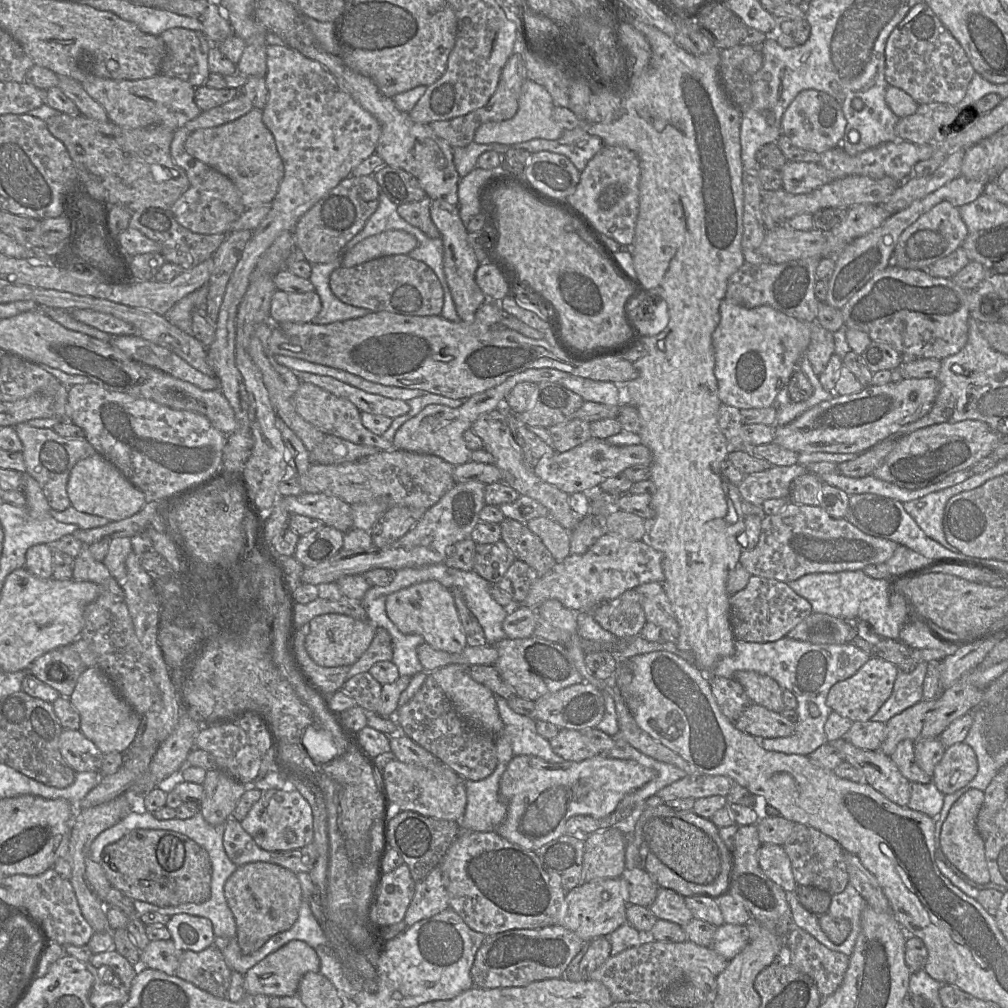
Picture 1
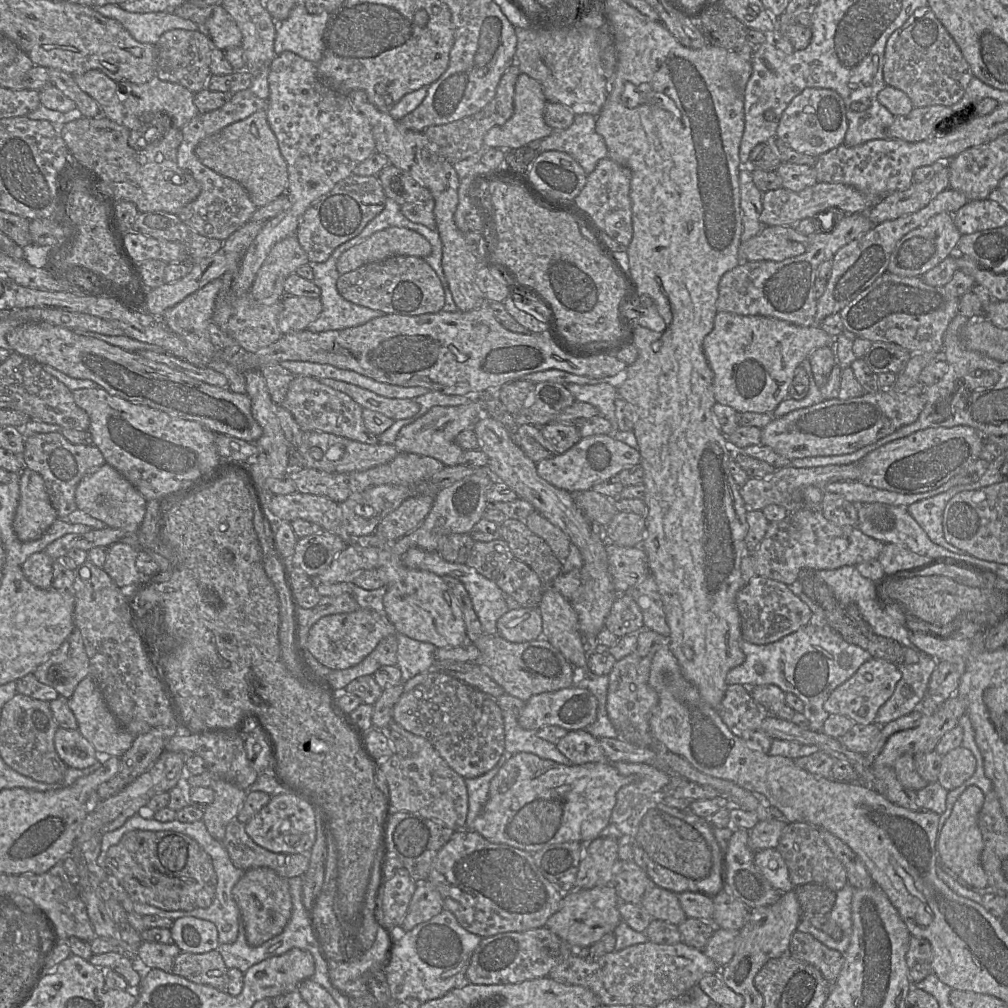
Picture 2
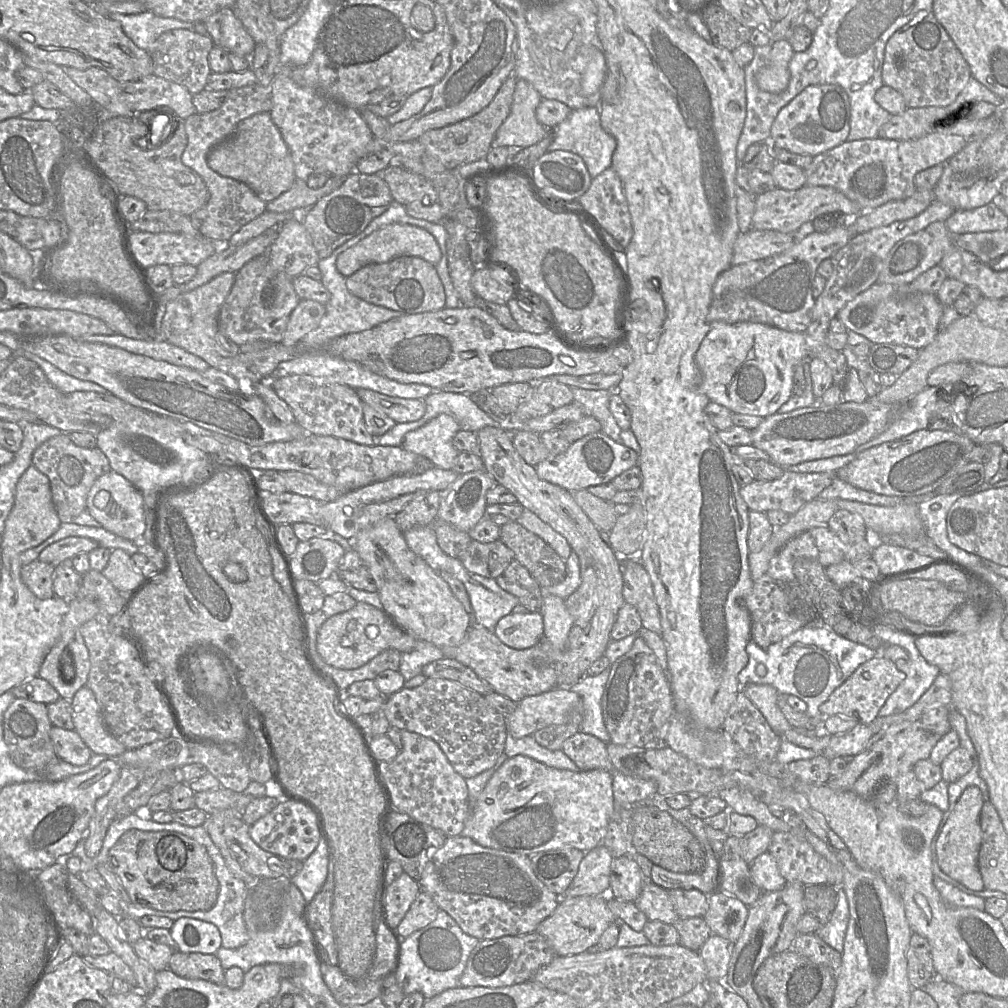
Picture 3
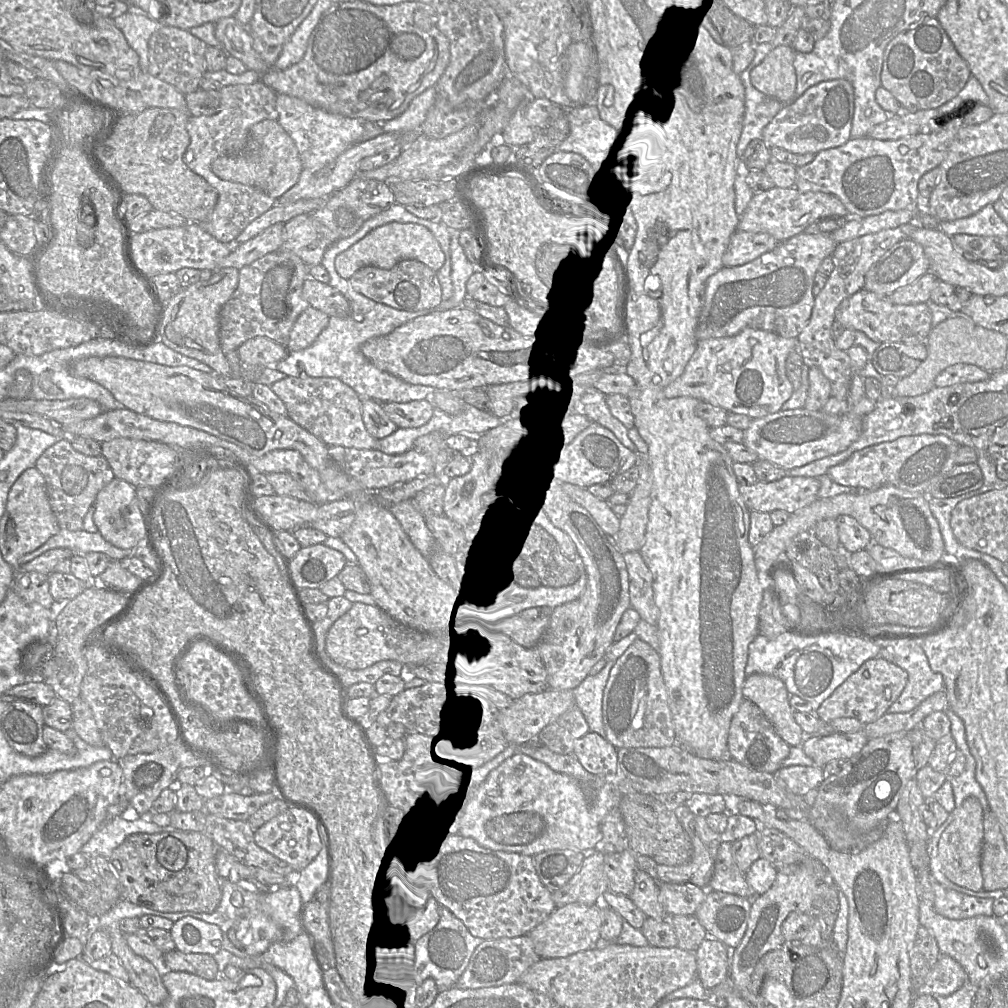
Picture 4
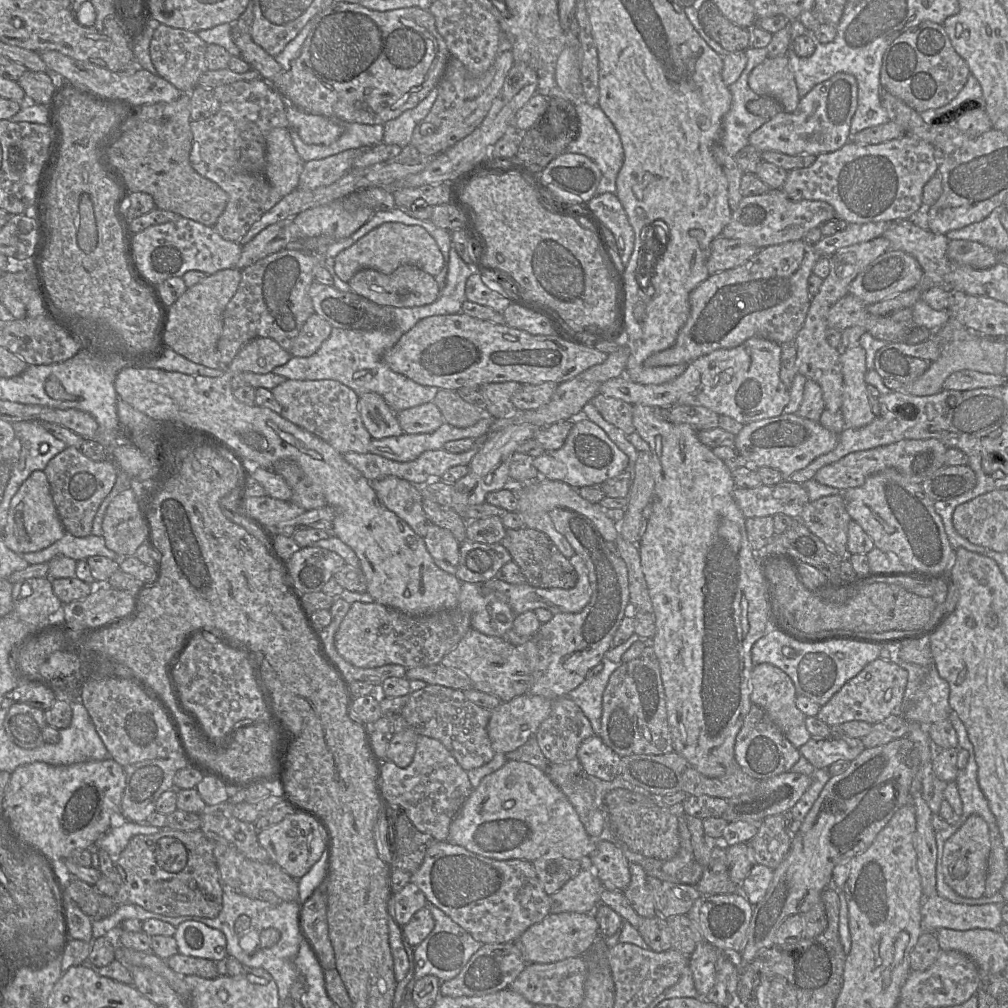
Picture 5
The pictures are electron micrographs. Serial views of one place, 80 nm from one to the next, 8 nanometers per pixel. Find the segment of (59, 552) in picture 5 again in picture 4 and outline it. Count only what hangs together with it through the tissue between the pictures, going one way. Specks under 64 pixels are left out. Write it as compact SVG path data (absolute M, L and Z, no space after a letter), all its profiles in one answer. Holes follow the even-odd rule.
M61 529L58 534L49 538L41 547L23 555L19 559L19 565L31 562L36 557L54 548L68 548L81 555L86 555L90 552L100 552L108 555L112 560L118 561L128 556L134 556L133 550L115 547L106 541L100 532L90 533L85 530L70 531Z

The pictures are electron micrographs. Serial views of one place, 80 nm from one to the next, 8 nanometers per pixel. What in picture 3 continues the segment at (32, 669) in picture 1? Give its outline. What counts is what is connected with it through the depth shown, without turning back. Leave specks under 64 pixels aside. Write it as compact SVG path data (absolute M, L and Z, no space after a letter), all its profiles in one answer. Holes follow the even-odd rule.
M74 597L68 601L69 610L61 623L60 638L46 655L38 676L50 683L61 698L71 701L75 693L86 685L90 671L89 652L81 634L81 627L89 620L94 619L101 610L95 602L88 599Z

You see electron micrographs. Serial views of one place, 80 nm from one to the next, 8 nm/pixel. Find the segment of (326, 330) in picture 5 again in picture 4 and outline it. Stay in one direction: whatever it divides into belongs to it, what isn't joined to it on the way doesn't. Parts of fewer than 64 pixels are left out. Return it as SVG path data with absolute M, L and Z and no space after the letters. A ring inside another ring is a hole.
M312 306L304 310L290 332L289 342L286 346L288 352L303 350L311 346L327 327L329 318L327 314Z

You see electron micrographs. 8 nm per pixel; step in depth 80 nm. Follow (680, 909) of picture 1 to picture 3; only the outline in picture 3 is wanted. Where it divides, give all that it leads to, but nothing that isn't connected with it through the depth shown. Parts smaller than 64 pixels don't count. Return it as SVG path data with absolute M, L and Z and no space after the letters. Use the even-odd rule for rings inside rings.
M649 880L645 881L634 903L649 921L660 921L673 925L680 918L670 900L668 891Z

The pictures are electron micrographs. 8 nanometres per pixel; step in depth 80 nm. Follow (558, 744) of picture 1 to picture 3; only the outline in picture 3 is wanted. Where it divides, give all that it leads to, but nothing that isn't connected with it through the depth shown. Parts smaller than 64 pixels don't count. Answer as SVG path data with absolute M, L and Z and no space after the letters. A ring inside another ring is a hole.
M582 731L565 740L561 751L567 755L580 771L605 770L614 772L607 752L607 744L595 736Z

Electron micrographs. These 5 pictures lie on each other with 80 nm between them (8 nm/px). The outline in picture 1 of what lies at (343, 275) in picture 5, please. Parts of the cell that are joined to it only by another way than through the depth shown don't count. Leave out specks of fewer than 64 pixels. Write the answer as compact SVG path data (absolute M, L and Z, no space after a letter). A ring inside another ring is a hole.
M387 230L368 237L347 251L341 266L350 268L362 263L392 255L408 255L418 245L415 236L402 230Z

